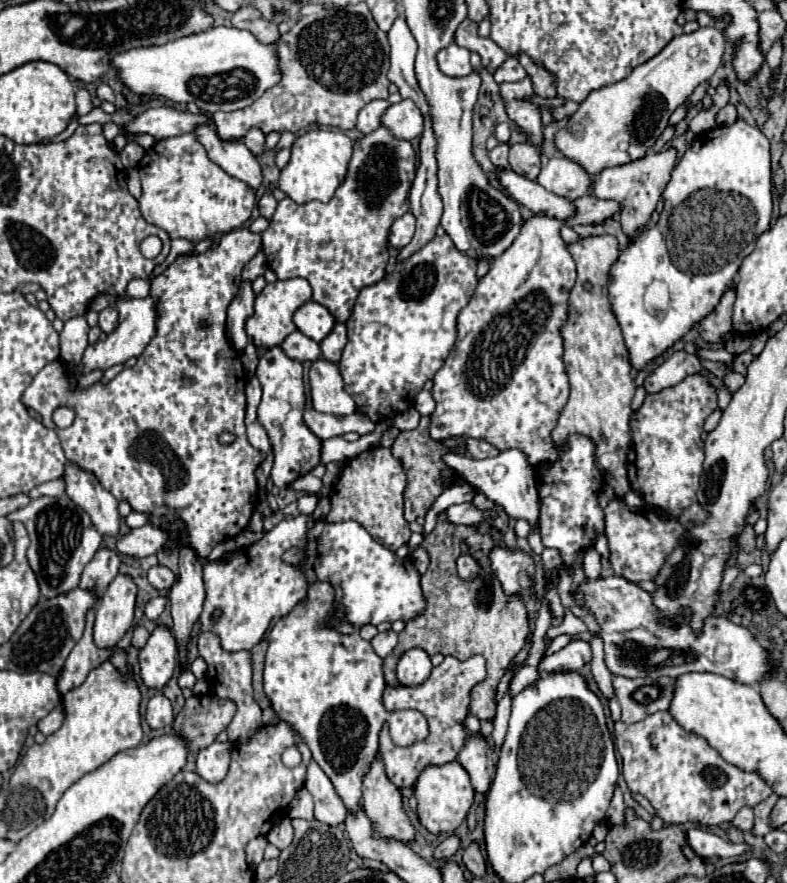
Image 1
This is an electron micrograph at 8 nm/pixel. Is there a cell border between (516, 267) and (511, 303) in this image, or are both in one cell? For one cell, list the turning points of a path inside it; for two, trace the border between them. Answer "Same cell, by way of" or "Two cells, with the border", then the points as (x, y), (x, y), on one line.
Same cell, by way of (510, 285)

